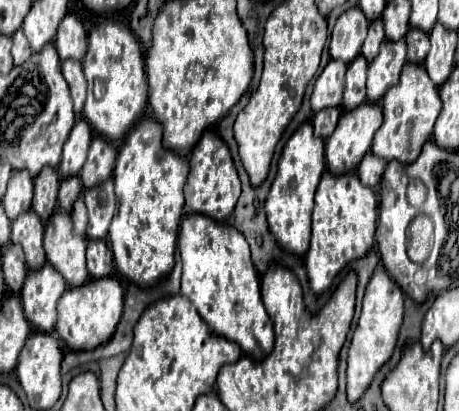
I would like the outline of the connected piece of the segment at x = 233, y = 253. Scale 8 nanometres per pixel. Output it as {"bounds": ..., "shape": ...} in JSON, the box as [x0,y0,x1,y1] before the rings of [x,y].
{"bounds":[179,214,275,360],"shape":[[[195,214],[181,222],[179,254],[181,254],[181,262],[183,262],[181,294],[197,308],[199,316],[205,320],[209,330],[217,336],[223,336],[223,338],[239,344],[247,356],[253,356],[255,360],[263,360],[273,350],[273,340],[275,340],[273,324],[271,324],[271,318],[265,312],[265,306],[261,300],[261,280],[253,266],[251,250],[249,250],[245,236],[233,226],[215,224],[213,220]]]}

